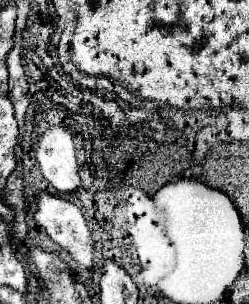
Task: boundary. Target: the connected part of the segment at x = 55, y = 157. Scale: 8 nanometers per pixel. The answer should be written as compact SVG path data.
M49 127L37 143L37 163L43 177L57 191L75 191L81 181L77 175L77 159L73 149L73 135L63 127Z

